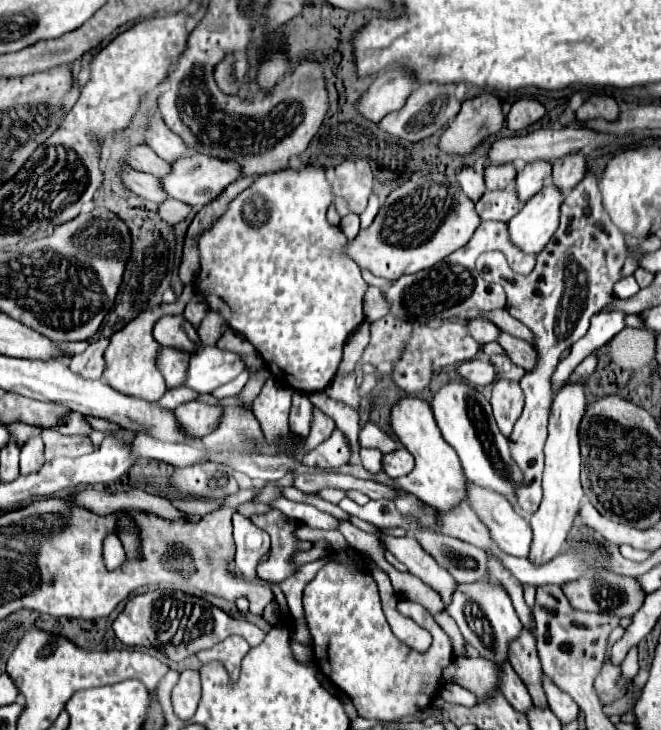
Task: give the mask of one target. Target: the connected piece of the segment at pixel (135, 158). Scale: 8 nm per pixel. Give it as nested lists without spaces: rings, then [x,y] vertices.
[[[141,145],[135,147],[129,153],[129,163],[133,169],[143,171],[143,173],[153,173],[155,177],[165,177],[169,173],[169,163],[163,161],[151,147]]]

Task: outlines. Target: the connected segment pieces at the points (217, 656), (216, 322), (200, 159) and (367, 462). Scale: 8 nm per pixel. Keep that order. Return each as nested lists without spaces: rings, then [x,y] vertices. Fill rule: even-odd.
[[[237,635],[217,643],[215,647],[211,649],[205,649],[205,651],[199,651],[197,653],[197,659],[201,663],[209,663],[209,661],[221,661],[227,671],[229,671],[229,679],[231,683],[235,683],[239,679],[239,669],[241,669],[241,659],[243,655],[247,655],[249,651],[249,643]]]
[[[209,311],[203,319],[203,323],[199,325],[199,337],[203,341],[203,345],[215,345],[217,339],[225,333],[227,329],[227,323],[225,319],[217,313],[217,311]]]
[[[191,155],[191,157],[183,157],[177,159],[171,165],[171,173],[165,177],[165,191],[173,197],[179,199],[183,203],[189,203],[191,207],[203,207],[207,203],[211,203],[211,199],[217,199],[221,195],[221,191],[225,191],[225,187],[233,181],[237,181],[241,175],[241,167],[237,167],[237,163],[225,163],[225,159],[209,159],[207,155]]]
[[[361,449],[359,455],[361,455],[361,463],[363,463],[365,469],[381,471],[381,457],[383,457],[381,451],[377,451],[377,449]]]

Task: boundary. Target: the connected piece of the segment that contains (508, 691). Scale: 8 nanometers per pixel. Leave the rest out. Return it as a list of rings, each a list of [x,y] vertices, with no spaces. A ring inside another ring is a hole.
[[[499,663],[497,667],[501,667],[501,693],[517,711],[525,713],[531,707],[531,695],[529,691],[525,691],[525,683],[517,679],[517,673],[513,671],[511,663]]]

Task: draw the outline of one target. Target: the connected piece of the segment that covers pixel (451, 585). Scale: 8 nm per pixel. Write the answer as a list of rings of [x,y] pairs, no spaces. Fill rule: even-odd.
[[[381,531],[378,538],[385,548],[409,569],[411,575],[419,577],[423,583],[433,587],[443,597],[445,603],[451,601],[451,595],[455,591],[455,579],[449,575],[449,571],[439,567],[431,555],[427,555],[421,549],[415,537],[410,535],[393,537]]]

